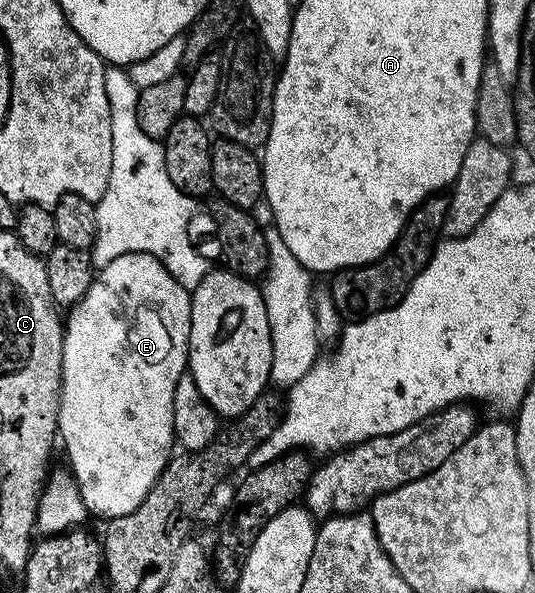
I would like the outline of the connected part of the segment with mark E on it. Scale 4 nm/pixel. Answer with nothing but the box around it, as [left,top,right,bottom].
[56,253,192,521]

